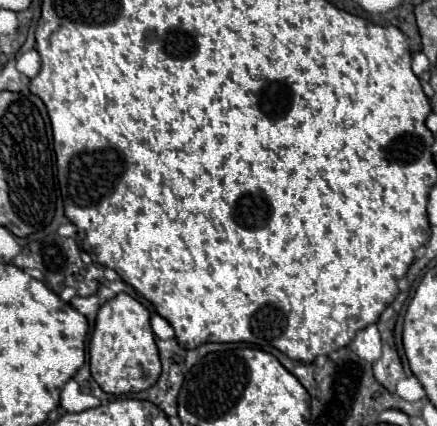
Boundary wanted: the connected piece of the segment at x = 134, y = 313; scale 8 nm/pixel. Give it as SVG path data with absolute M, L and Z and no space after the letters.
M119 294L113 300L105 302L97 314L97 324L89 342L89 356L91 356L91 376L107 394L131 394L151 388L161 376L161 360L159 350L155 344L155 334L149 322L149 310L129 294Z

